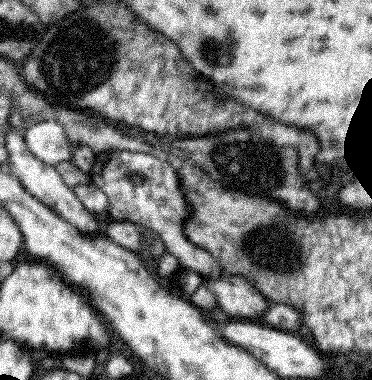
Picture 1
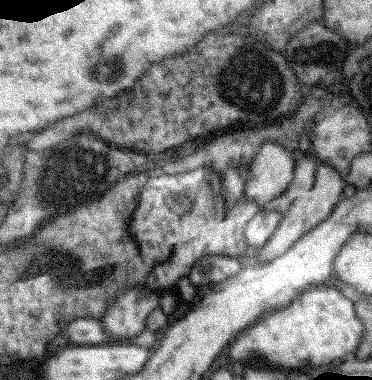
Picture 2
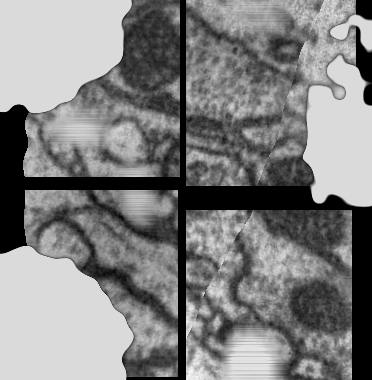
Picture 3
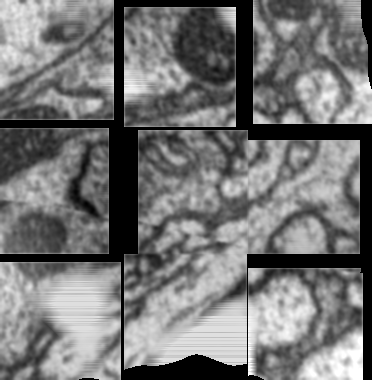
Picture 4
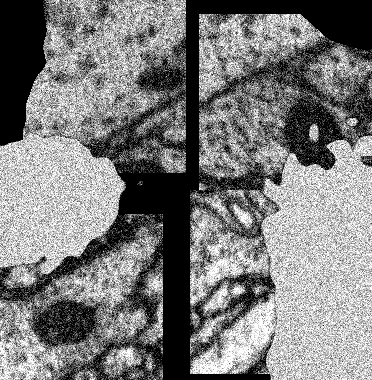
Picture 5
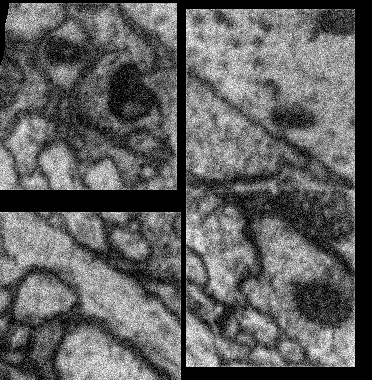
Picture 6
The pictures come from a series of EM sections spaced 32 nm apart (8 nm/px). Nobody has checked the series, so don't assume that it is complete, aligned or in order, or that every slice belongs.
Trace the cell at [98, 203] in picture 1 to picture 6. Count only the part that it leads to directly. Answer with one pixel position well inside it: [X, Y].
[134, 248]

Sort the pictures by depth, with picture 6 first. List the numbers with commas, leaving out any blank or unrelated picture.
6, 5, 4, 3, 2, 1

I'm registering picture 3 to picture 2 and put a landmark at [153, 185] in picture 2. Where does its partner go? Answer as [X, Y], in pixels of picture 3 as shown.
[233, 160]

